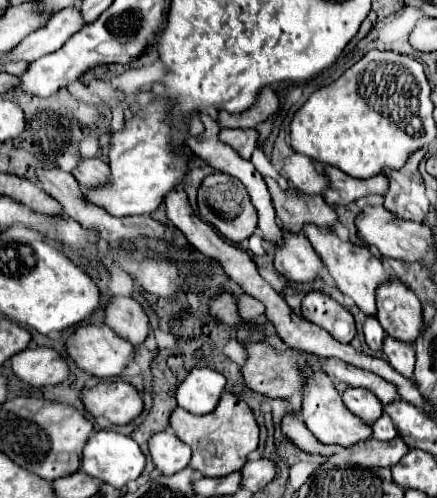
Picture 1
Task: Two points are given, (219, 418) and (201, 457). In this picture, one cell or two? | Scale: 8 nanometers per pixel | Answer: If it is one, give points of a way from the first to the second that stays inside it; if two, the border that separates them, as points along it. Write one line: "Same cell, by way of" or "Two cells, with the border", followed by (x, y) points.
Same cell, by way of (194, 441)

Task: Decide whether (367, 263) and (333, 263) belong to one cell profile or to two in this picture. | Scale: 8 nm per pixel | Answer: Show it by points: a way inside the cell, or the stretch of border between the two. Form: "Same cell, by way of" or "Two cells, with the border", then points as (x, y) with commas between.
Same cell, by way of (349, 271)

